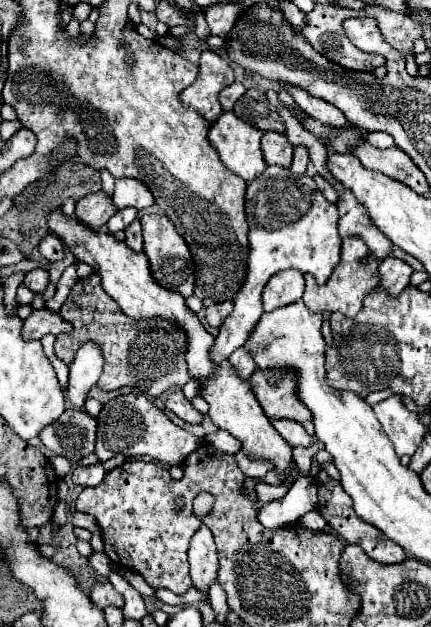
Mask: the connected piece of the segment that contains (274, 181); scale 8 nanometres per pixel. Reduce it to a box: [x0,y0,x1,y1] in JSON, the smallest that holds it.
[210,164,342,364]

